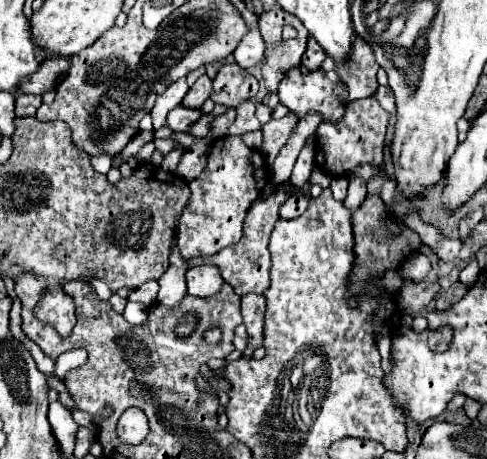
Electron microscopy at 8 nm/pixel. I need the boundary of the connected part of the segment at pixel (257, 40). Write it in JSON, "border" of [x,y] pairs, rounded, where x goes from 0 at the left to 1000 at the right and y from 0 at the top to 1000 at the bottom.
{"border":[[[513,63],[513,72],[501,76],[501,85],[489,94],[489,102],[480,111],[480,124],[497,150],[513,150],[538,133],[542,89],[538,89],[538,76],[530,63]]]}

